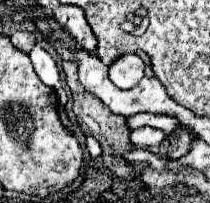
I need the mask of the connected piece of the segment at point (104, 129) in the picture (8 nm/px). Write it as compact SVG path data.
M63 62L63 72L65 72L67 84L69 84L71 92L73 92L73 114L75 114L75 118L77 118L77 122L79 122L83 134L95 138L95 140L103 146L103 162L105 162L105 166L107 166L113 174L117 174L119 178L125 178L125 180L137 178L133 166L125 160L125 154L137 150L137 146L129 140L131 130L127 130L127 118L123 118L123 116L119 116L119 114L113 114L99 98L95 98L95 94L87 92L87 90L83 88L83 84L81 84L79 78L77 78L77 64L75 64L75 62Z

